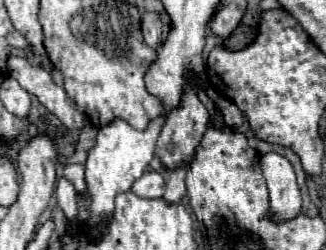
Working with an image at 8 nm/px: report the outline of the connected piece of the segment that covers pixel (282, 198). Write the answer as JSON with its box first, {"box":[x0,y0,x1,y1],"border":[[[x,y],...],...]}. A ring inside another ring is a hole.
{"box":[260,153,302,221],"border":[[[266,153],[262,155],[260,165],[268,183],[270,209],[274,213],[274,221],[296,217],[302,211],[302,197],[292,163],[278,153]]]}

